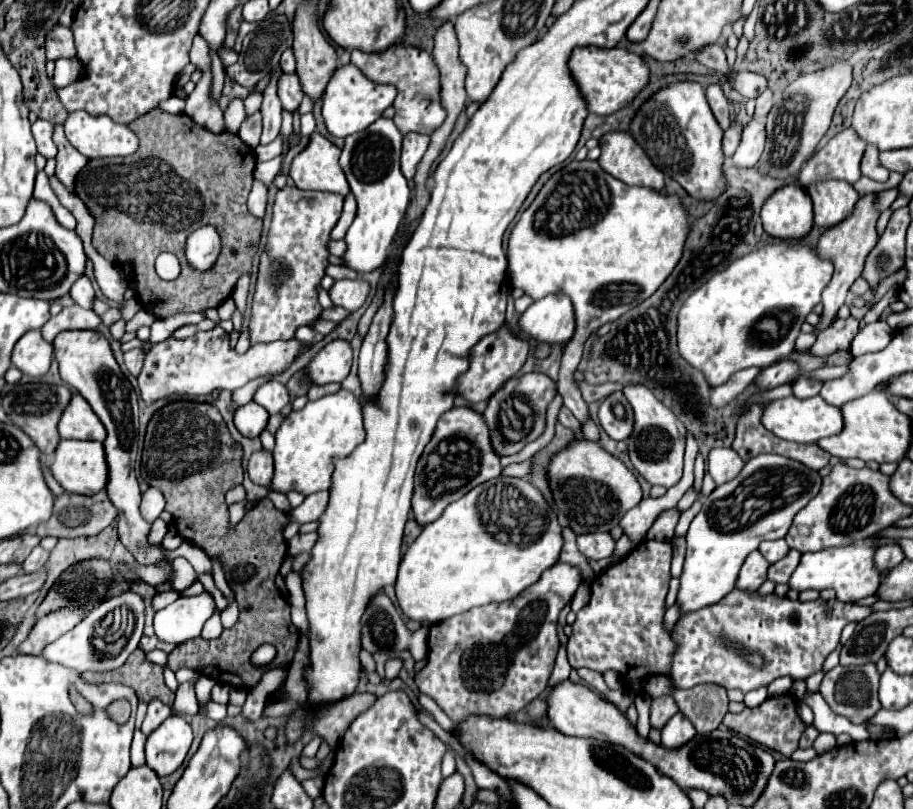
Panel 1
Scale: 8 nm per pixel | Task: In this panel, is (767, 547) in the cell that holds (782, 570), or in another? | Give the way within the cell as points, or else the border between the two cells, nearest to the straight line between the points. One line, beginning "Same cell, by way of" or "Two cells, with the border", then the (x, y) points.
Two cells, with the border (770, 564), (774, 564), (774, 562), (778, 562), (778, 560), (785, 558), (786, 554), (788, 554), (788, 552), (791, 549)

